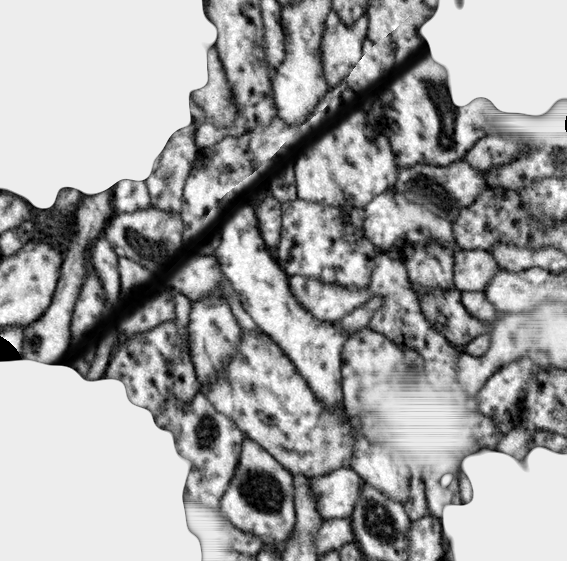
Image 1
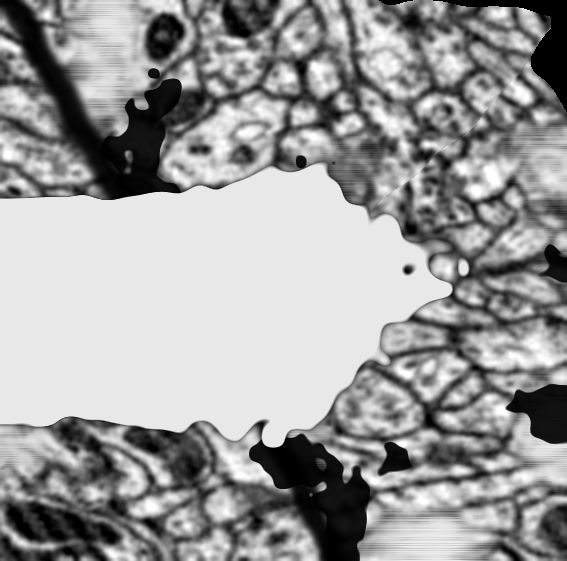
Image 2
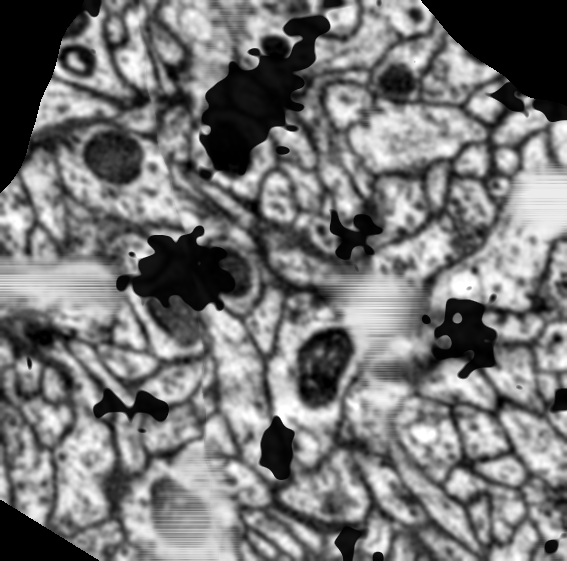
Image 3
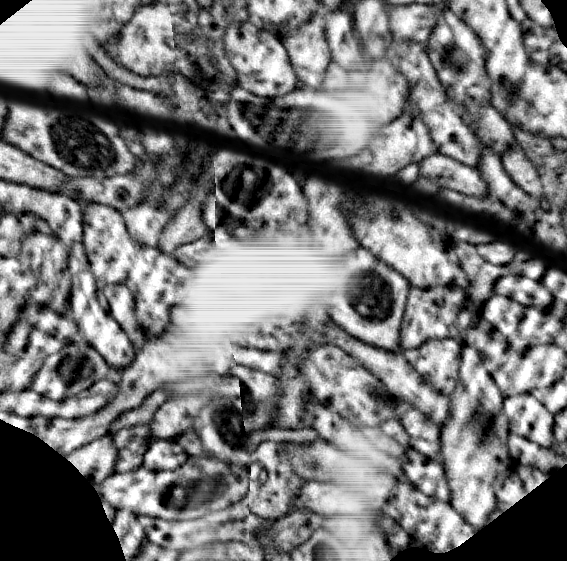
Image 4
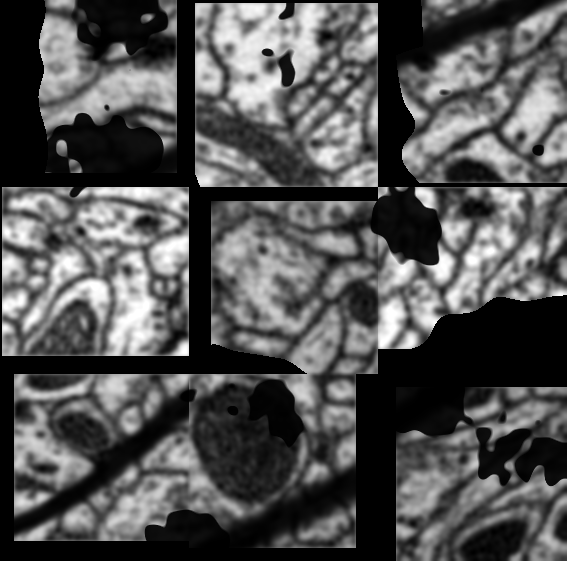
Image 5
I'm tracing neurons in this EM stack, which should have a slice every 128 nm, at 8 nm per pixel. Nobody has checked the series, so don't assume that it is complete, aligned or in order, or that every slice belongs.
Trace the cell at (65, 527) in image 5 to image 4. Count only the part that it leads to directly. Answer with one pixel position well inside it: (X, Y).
(143, 221)

